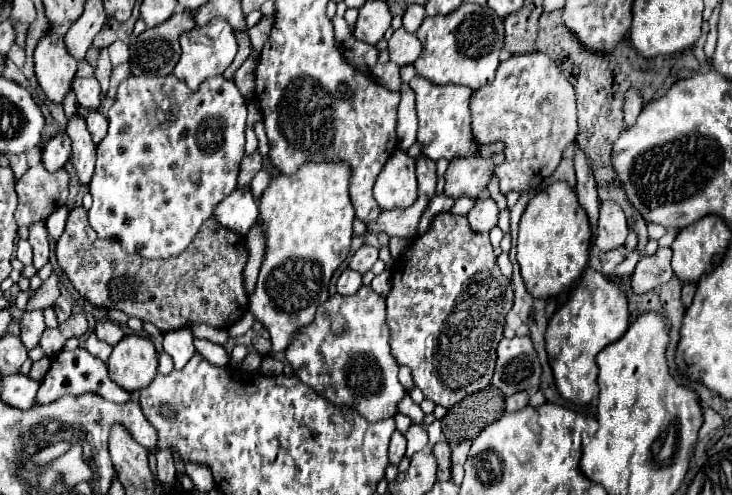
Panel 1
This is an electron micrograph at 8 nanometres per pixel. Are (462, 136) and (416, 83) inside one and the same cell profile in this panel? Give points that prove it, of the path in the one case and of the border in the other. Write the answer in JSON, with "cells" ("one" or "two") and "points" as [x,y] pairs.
{"cells":"one","points":[[432,113]]}

